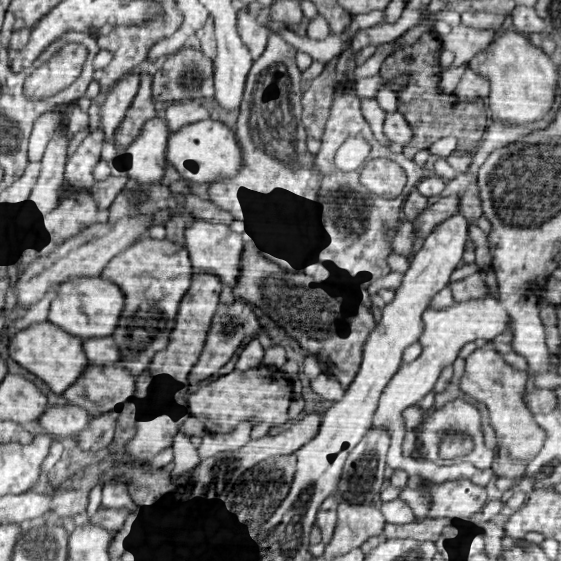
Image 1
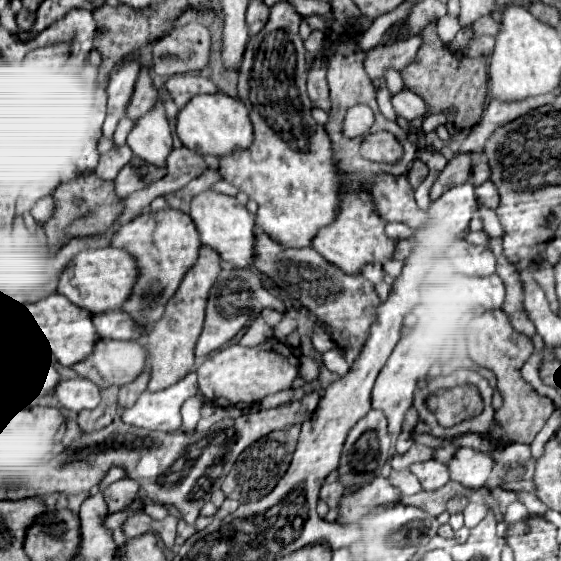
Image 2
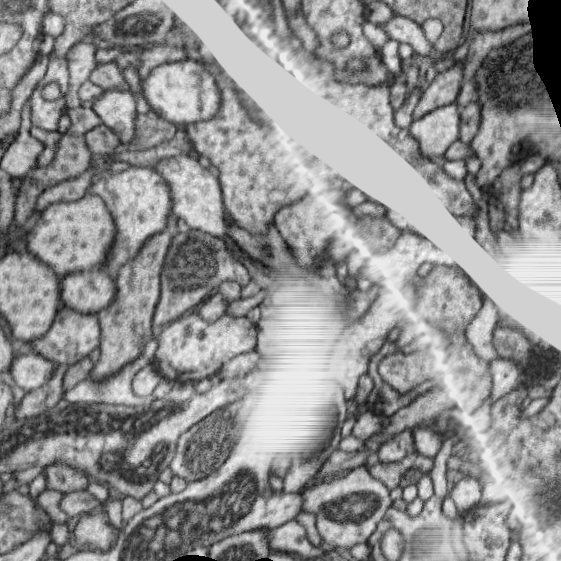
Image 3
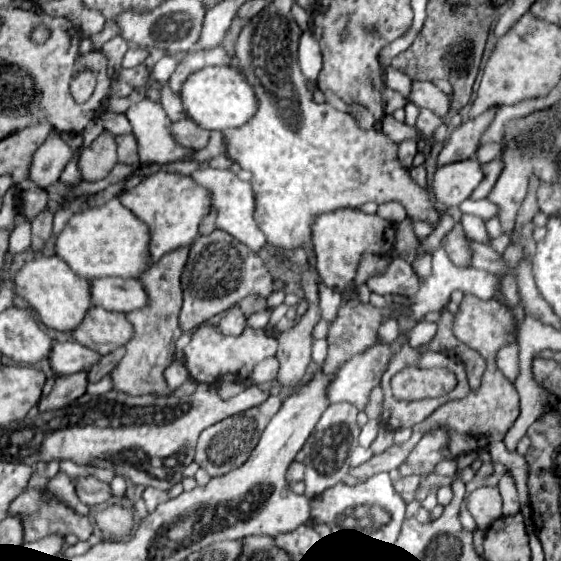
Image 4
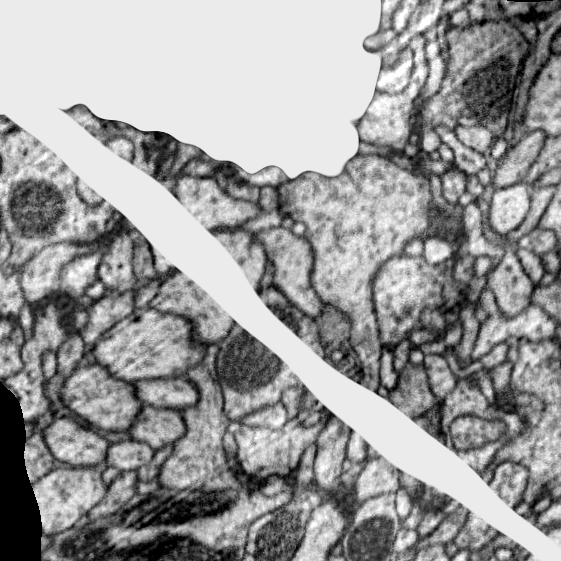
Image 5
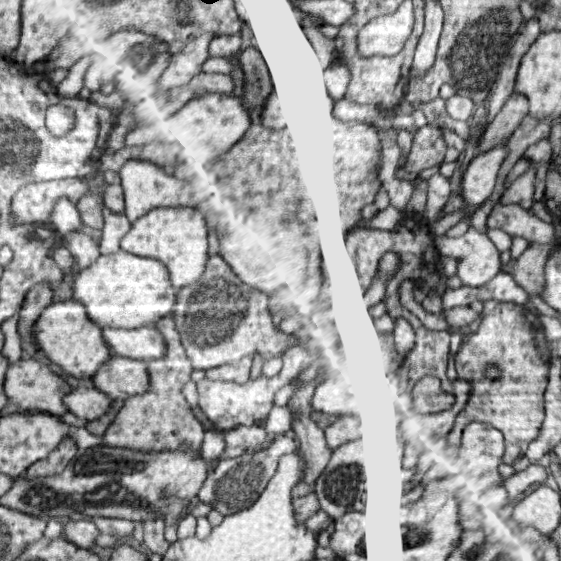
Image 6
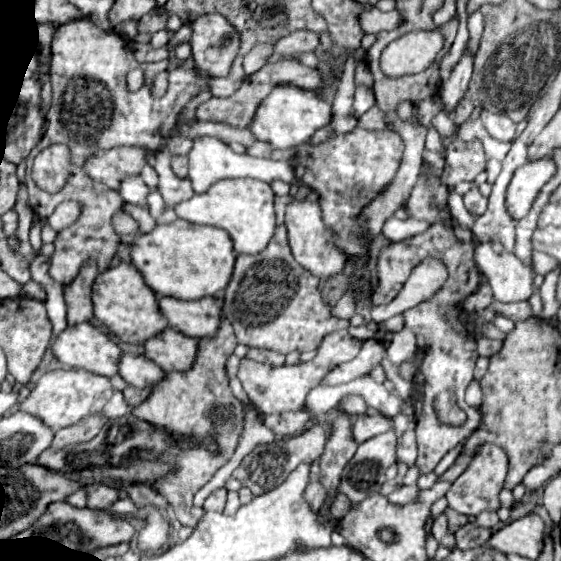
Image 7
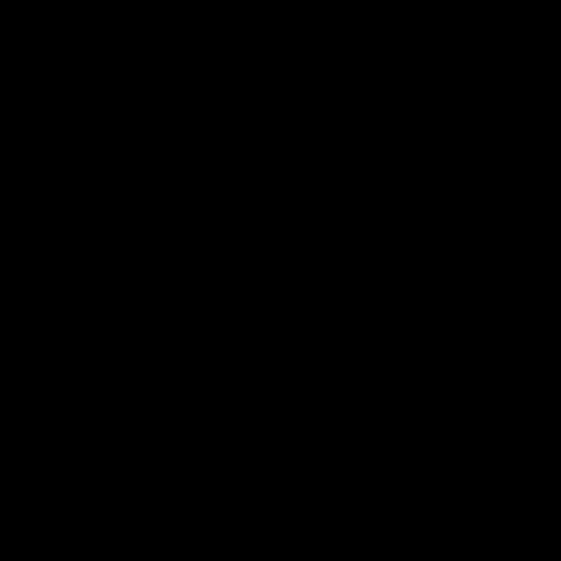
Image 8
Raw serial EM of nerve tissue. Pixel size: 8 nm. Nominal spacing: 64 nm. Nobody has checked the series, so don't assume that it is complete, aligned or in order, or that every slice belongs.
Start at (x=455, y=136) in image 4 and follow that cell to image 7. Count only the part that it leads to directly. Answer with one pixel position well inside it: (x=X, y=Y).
(x=552, y=139)

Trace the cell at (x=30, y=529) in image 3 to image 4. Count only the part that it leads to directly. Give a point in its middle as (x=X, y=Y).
(x=42, y=517)

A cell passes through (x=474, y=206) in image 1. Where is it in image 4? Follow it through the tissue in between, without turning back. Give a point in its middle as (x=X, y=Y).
(x=491, y=152)

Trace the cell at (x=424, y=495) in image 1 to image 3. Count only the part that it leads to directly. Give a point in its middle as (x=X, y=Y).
(x=404, y=445)

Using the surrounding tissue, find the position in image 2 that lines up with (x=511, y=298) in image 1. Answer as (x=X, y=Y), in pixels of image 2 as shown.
(x=515, y=267)

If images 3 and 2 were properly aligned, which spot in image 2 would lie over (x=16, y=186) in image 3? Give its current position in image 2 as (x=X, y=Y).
(x=48, y=233)

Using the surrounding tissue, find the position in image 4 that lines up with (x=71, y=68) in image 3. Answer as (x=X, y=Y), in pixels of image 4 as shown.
(x=106, y=65)

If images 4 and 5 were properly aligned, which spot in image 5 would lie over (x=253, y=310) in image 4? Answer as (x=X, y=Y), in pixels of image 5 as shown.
(x=291, y=396)

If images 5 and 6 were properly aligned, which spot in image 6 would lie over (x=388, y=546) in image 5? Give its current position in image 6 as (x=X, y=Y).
(x=362, y=488)

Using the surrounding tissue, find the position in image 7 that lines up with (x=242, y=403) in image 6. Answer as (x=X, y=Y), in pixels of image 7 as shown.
(x=280, y=383)

